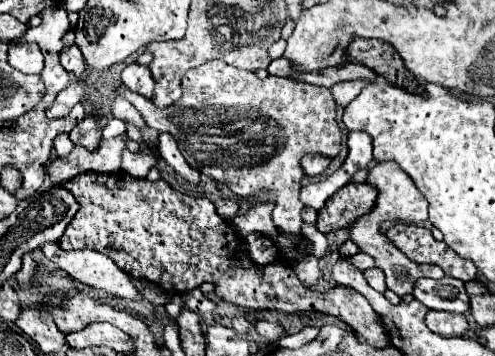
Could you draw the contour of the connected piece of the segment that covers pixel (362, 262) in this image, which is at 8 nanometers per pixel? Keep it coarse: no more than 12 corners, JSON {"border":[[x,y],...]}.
{"border":[[368,254],[350,256],[350,264],[358,270],[368,270],[374,260]]}

